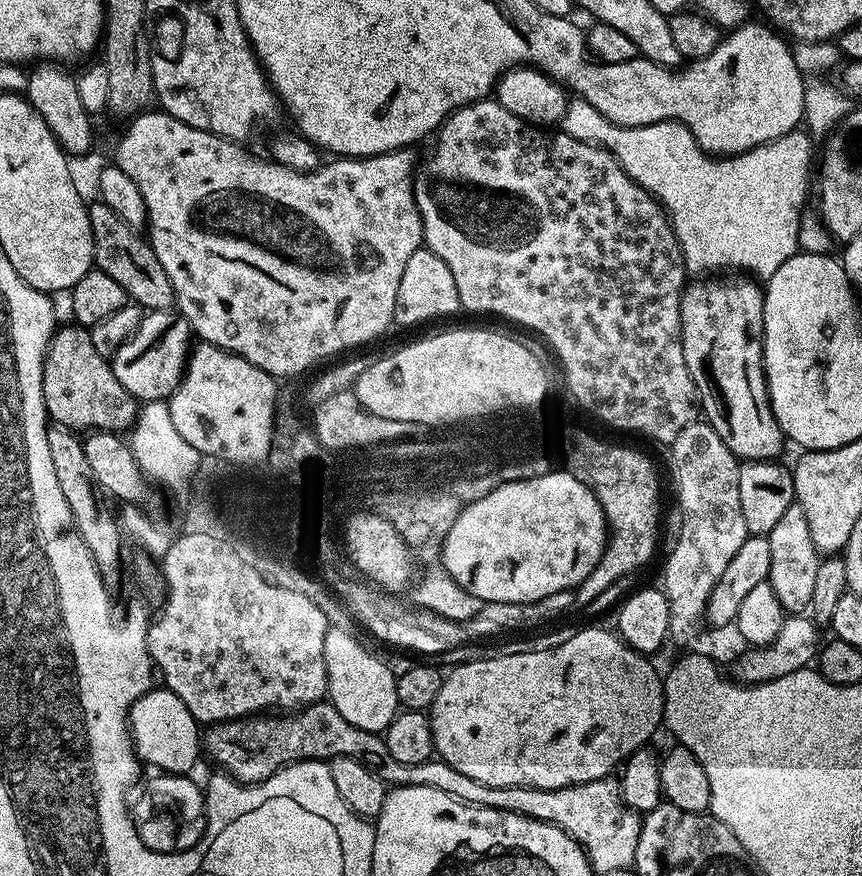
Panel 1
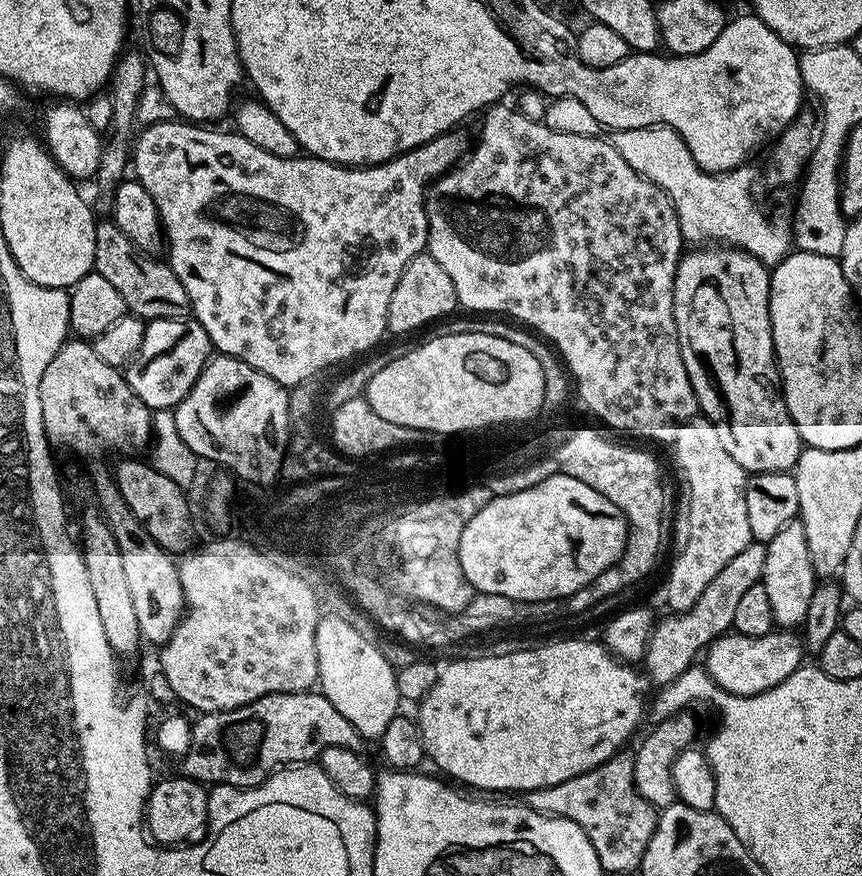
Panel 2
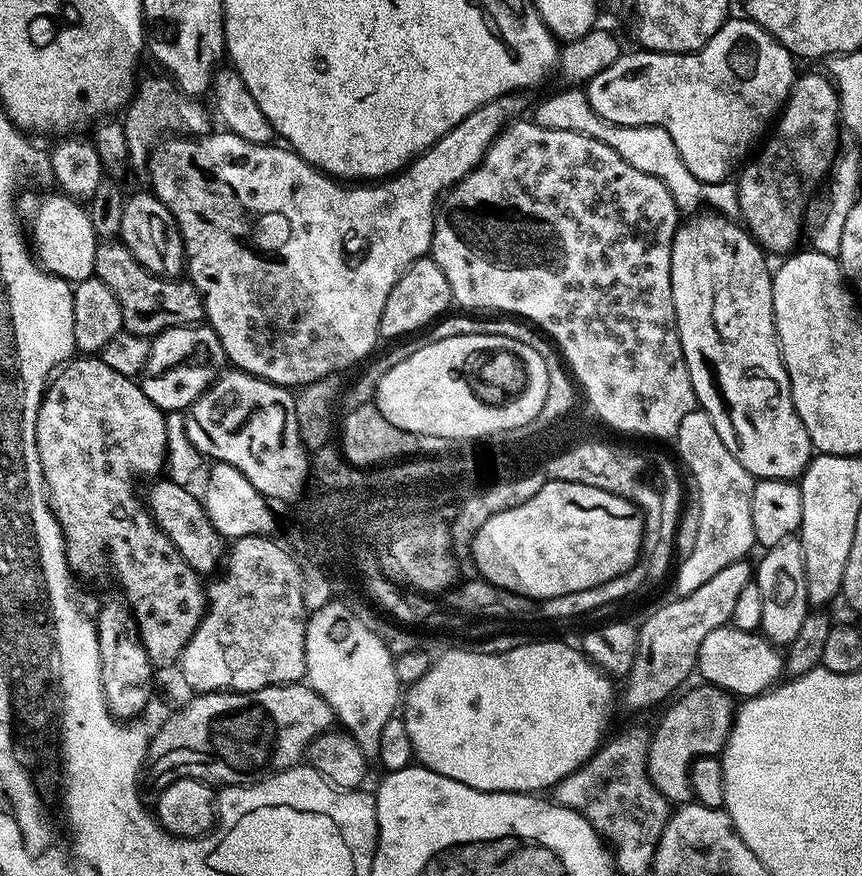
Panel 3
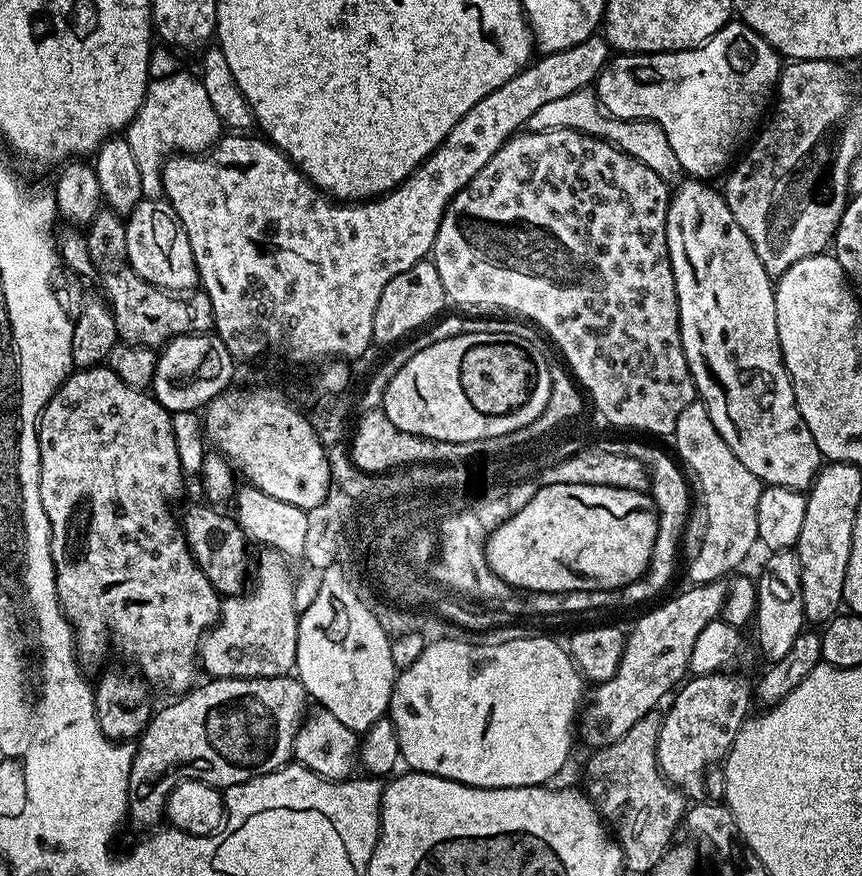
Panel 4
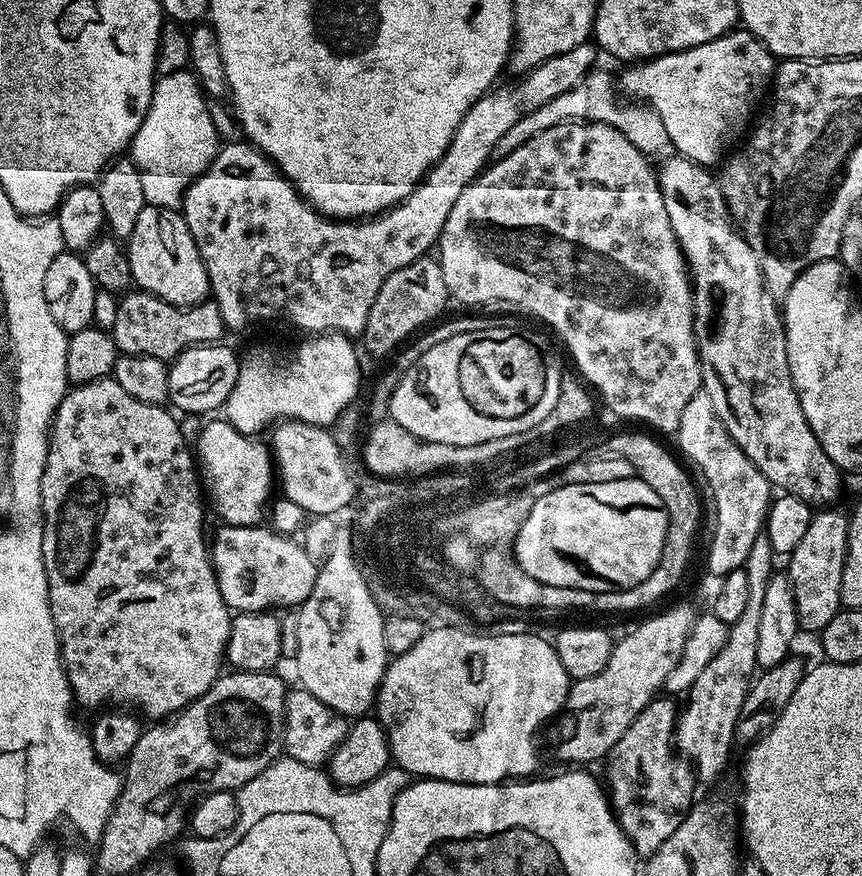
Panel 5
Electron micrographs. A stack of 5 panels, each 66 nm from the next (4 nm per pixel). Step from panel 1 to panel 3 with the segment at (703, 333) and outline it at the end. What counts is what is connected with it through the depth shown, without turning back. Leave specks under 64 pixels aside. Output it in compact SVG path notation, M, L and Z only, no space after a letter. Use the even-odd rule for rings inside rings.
M700 210L688 221L677 227L672 239L672 253L670 254L670 290L674 294L674 314L678 326L678 338L682 342L682 354L686 358L686 370L690 370L690 382L694 386L696 403L714 422L714 430L718 430L718 438L726 442L726 450L746 466L746 470L756 480L791 480L799 481L808 468L808 463L813 458L814 449L810 434L806 434L806 426L802 426L802 418L794 410L792 401L792 387L788 371L784 365L784 359L780 353L780 339L776 336L776 319L774 318L774 302L772 301L772 278L773 273L768 272L766 253L752 237L747 228L741 226L735 219L721 214L715 210Z

